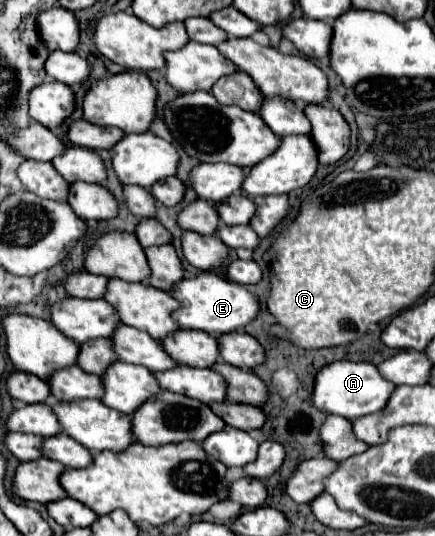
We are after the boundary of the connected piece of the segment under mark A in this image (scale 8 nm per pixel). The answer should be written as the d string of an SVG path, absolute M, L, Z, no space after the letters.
M340 360L340 362L332 362L332 364L324 366L318 372L314 392L312 392L312 402L320 410L344 416L348 420L356 420L360 416L382 410L388 404L394 390L396 390L396 384L382 378L382 374L378 372L378 368L374 364Z

